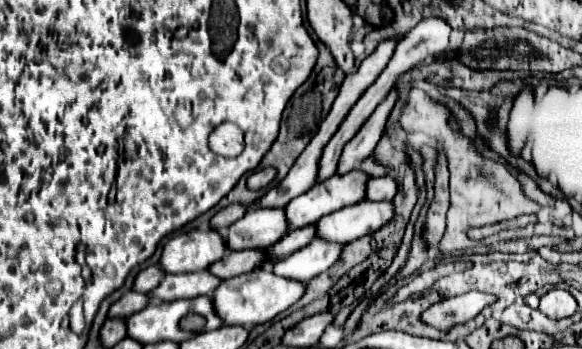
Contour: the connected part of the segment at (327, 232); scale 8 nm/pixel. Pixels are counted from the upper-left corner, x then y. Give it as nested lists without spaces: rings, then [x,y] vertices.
[[[360,201],[358,205],[348,205],[346,209],[338,209],[326,217],[322,217],[318,221],[318,237],[326,239],[326,241],[334,241],[334,243],[350,243],[356,241],[360,237],[372,235],[378,229],[382,229],[384,225],[388,225],[394,219],[394,205],[386,203],[386,201]]]

